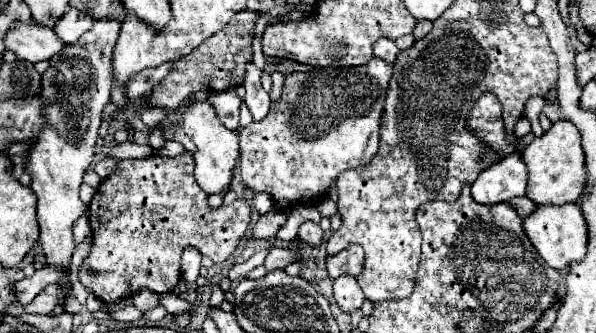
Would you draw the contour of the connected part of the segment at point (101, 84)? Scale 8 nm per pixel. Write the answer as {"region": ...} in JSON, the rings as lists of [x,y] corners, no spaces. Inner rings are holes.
{"region":[[[100,19],[94,21],[92,29],[82,35],[74,45],[50,59],[50,69],[44,73],[42,97],[50,101],[46,117],[50,125],[38,135],[38,141],[32,145],[26,173],[32,175],[32,189],[38,195],[38,223],[40,223],[40,245],[46,257],[46,265],[62,269],[64,277],[58,283],[62,289],[62,303],[66,305],[72,295],[70,283],[70,259],[76,249],[72,227],[78,217],[84,215],[86,203],[78,197],[82,185],[82,175],[94,161],[94,145],[98,139],[98,127],[102,123],[102,111],[110,101],[110,89],[114,83],[112,77],[112,51],[120,33],[120,21]]]}

